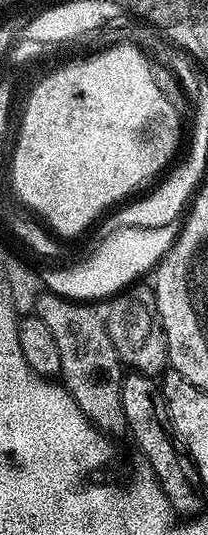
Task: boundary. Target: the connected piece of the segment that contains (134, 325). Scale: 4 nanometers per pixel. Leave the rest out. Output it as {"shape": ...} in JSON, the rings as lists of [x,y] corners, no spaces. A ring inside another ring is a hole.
{"shape":[[[141,285],[132,286],[130,289],[115,295],[110,300],[109,304],[111,304],[111,308],[105,311],[107,333],[115,346],[115,351],[119,355],[120,360],[132,372],[155,377],[169,363],[167,357],[167,338],[163,332],[163,326],[159,320],[157,309],[155,308],[154,290],[150,286],[137,286]]]}

